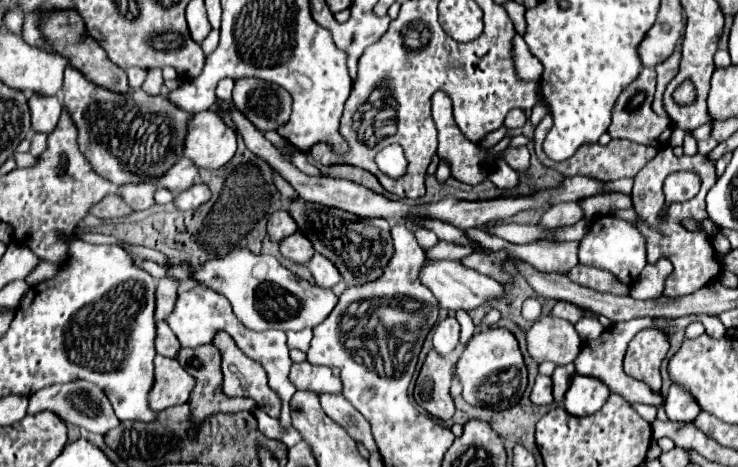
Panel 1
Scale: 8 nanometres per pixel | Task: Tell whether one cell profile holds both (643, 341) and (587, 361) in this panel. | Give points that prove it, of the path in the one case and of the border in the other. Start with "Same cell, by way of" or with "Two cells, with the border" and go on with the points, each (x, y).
Two cells, with the border (659, 328), (639, 331), (632, 338), (623, 361), (623, 369), (628, 376), (645, 382), (650, 388), (655, 389), (656, 392), (660, 391)

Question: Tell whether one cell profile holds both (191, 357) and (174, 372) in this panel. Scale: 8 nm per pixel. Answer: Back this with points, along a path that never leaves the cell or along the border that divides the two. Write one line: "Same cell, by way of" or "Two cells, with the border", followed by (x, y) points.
Two cells, with the border (177, 359), (184, 367), (184, 370), (192, 375), (197, 382), (187, 403)

